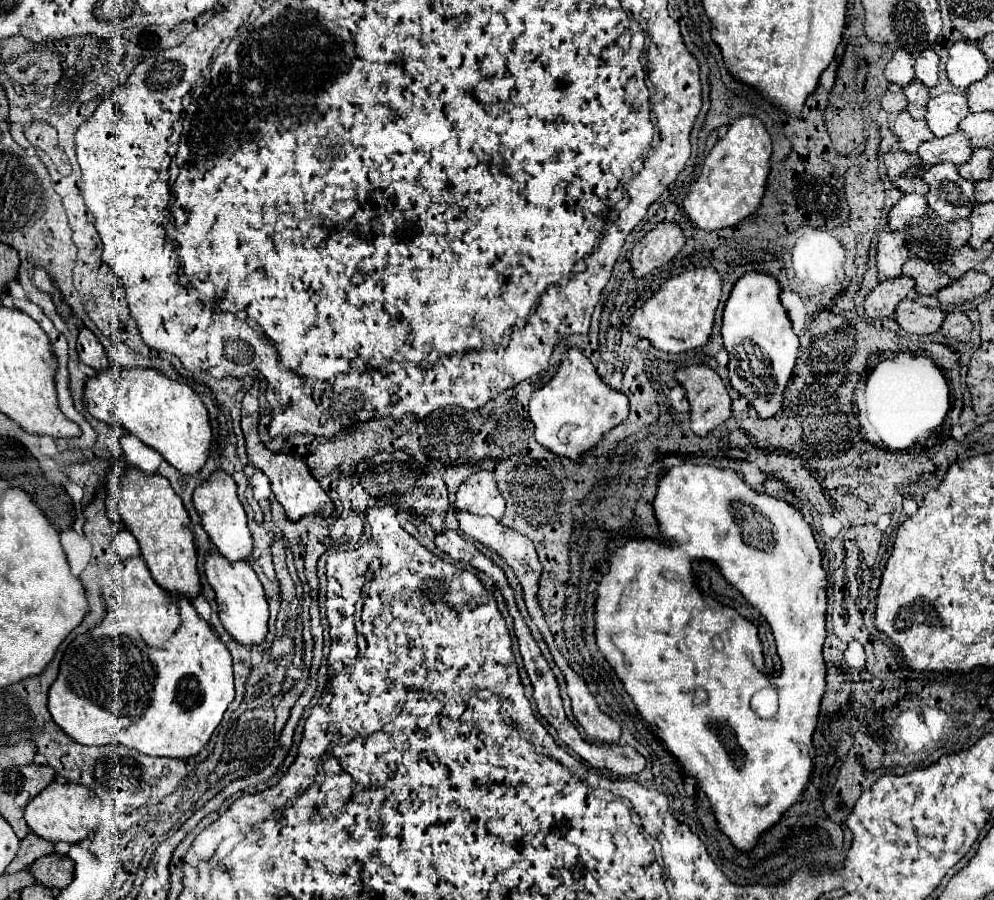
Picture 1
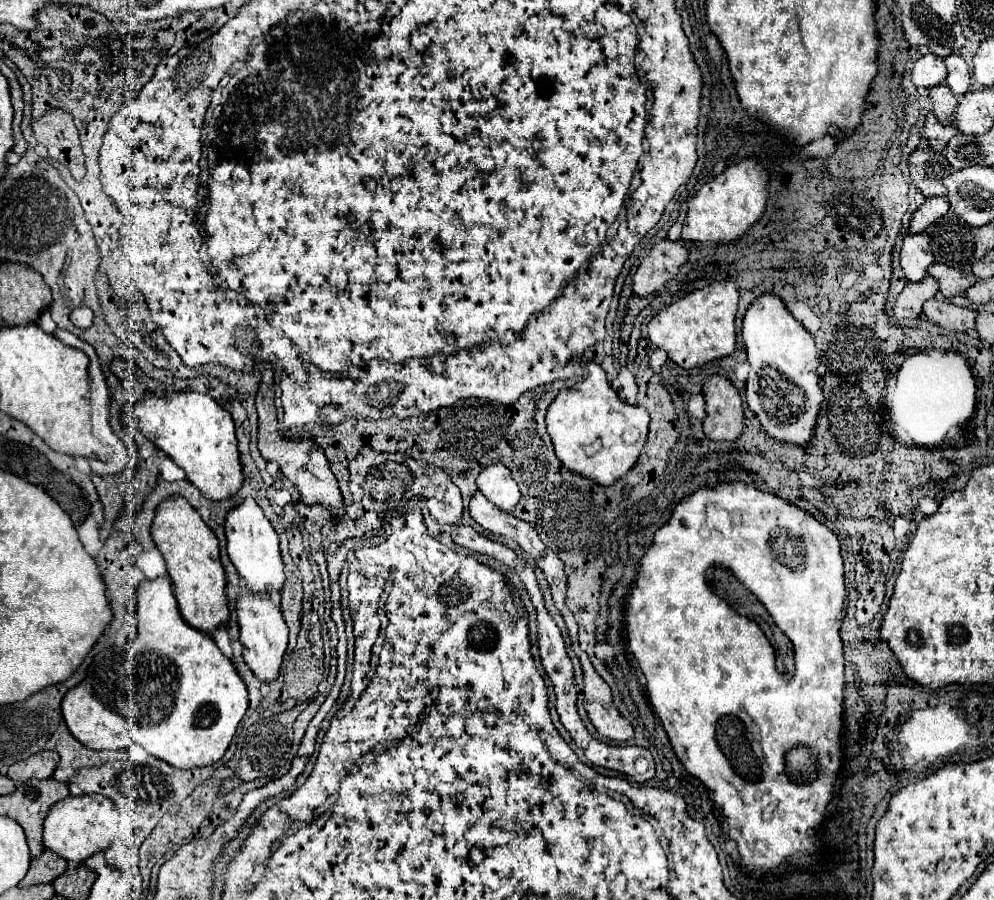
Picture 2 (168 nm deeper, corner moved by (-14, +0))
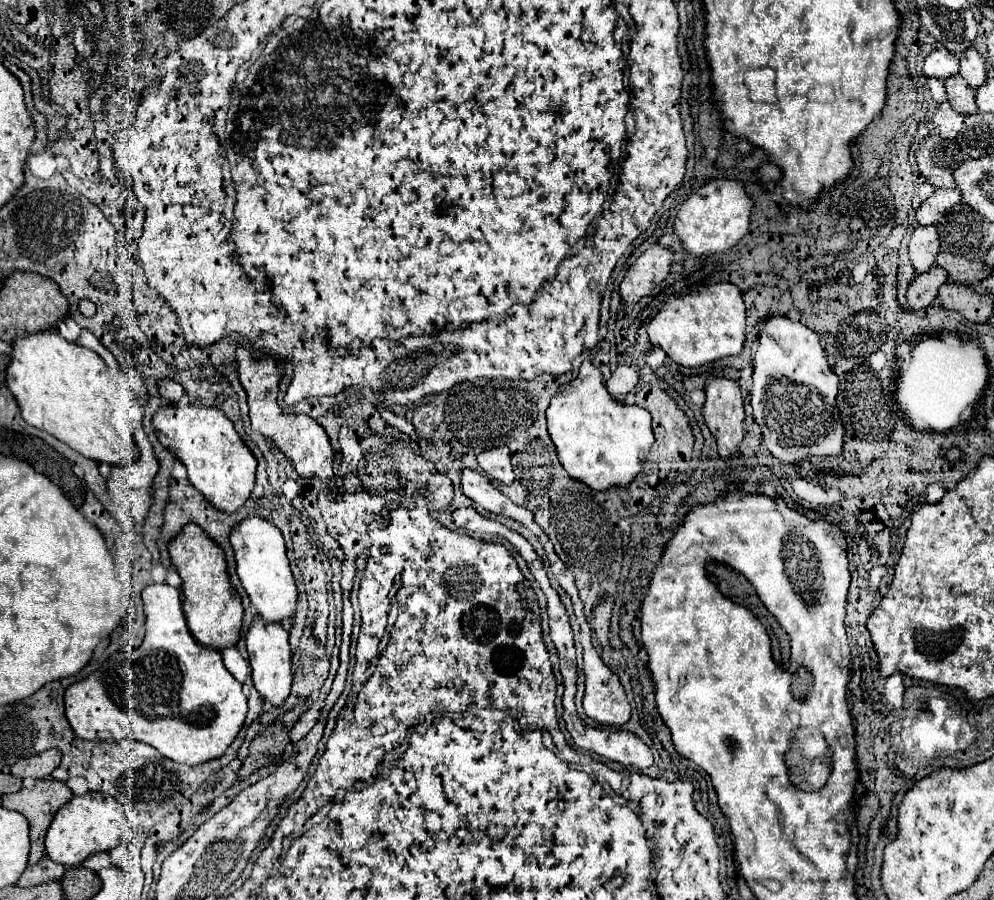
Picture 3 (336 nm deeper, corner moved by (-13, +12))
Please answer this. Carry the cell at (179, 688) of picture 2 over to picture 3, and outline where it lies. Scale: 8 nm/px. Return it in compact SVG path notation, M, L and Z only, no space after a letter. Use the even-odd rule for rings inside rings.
M151 584L151 586L147 586L143 590L141 596L143 596L145 616L147 616L147 624L145 624L147 626L147 632L145 632L143 644L137 650L131 650L127 654L113 654L111 660L107 660L95 674L87 676L81 682L71 684L67 688L67 692L65 692L65 714L67 714L67 720L69 720L71 728L75 730L75 734L79 738L83 738L83 740L93 740L93 742L103 742L103 740L115 740L115 742L121 742L121 740L137 740L137 742L143 742L143 744L153 746L159 754L163 754L165 758L169 758L173 762L179 762L179 764L203 764L203 762L209 762L213 758L219 758L231 746L231 742L235 740L235 736L243 728L243 722L245 722L245 716L247 716L247 698L241 692L241 684L225 668L223 658L221 658L221 654L217 650L203 648L203 646L199 646L195 642L195 638L187 630L183 606L181 606L181 592L177 588L173 588L169 584Z

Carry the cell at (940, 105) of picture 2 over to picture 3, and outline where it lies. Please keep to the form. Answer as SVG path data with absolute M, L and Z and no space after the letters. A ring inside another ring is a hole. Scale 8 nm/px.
M957 74L951 76L949 80L945 80L945 88L947 88L947 100L951 102L951 106L969 116L977 112L977 104L975 104L975 90Z

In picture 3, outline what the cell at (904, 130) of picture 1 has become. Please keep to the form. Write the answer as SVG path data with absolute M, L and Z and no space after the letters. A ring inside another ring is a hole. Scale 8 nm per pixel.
M941 102L933 116L933 124L943 138L955 138L963 126L963 120L965 120L965 116L955 112L949 102Z

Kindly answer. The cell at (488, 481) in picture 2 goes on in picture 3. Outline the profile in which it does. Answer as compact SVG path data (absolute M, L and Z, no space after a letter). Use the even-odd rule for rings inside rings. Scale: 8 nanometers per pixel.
M507 446L483 450L477 456L479 468L495 482L499 484L511 484L513 482L513 466L511 466L511 452Z

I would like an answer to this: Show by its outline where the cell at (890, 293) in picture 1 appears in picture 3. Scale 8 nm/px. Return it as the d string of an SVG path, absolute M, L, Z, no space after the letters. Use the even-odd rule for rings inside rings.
M933 266L929 272L919 274L907 290L907 304L913 310L931 306L939 294L939 288L943 286L943 282L947 282L947 278L949 276L941 266Z

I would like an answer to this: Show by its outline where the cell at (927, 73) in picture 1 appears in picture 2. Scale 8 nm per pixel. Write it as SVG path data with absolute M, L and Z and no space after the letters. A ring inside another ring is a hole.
M954 52L952 56L944 58L944 64L948 68L948 76L946 76L946 86L956 94L962 96L968 92L970 88L970 72L966 62L962 60L962 56L958 52Z

